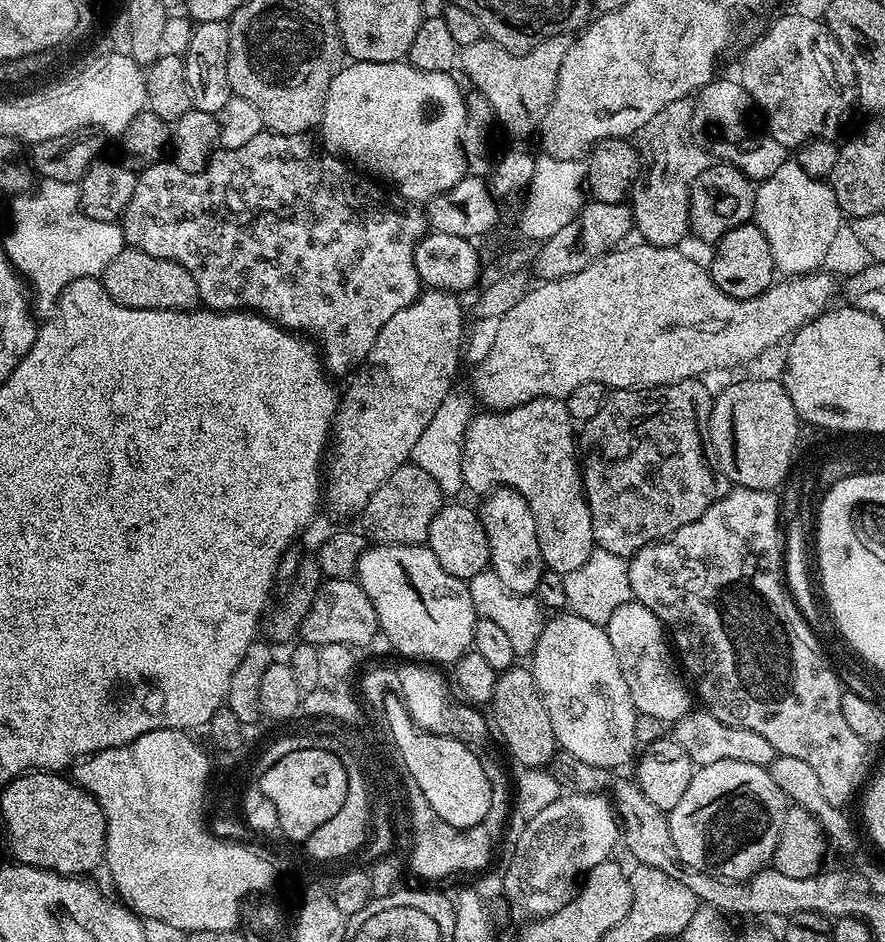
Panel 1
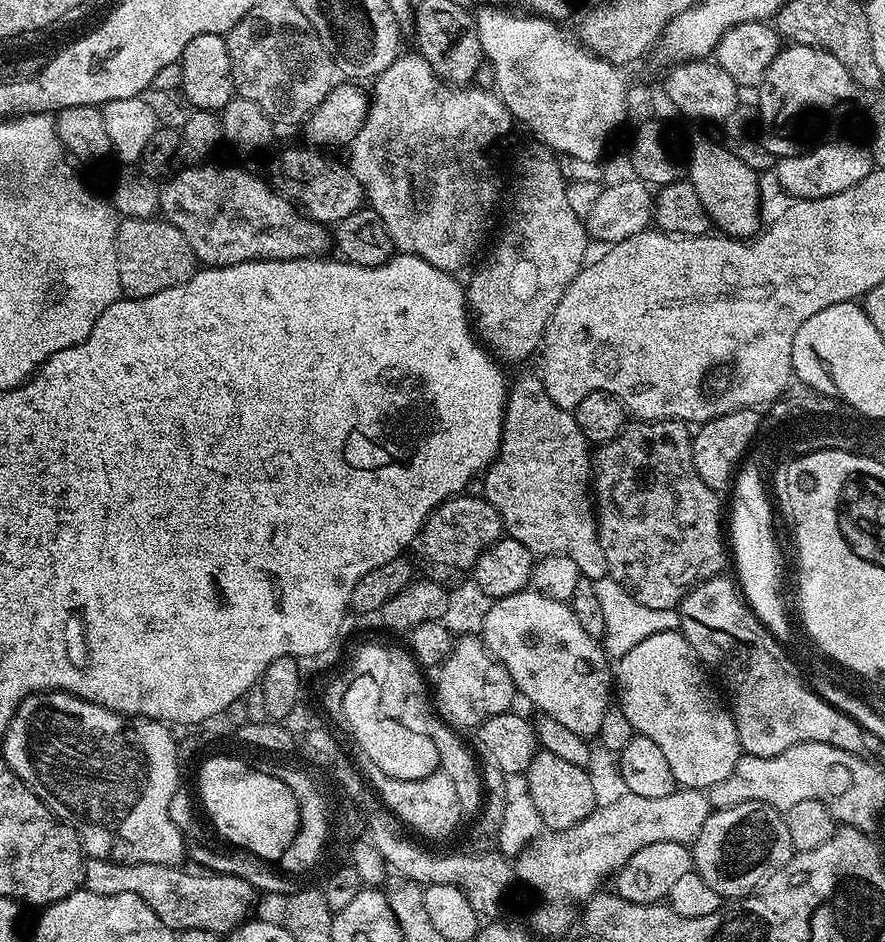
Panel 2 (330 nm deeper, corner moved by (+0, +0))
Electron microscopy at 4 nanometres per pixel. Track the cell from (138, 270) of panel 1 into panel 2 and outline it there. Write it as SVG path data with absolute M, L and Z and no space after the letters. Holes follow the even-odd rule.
M163 218L121 219L116 234L118 278L121 293L129 300L150 298L162 290L182 286L198 270L198 261L182 230Z

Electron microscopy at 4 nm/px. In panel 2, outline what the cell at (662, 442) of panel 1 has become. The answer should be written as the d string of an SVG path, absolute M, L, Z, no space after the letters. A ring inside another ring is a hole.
M645 420L643 422L632 422L625 427L623 432L618 433L614 439L605 444L599 445L595 449L592 457L592 475L594 477L594 511L598 521L598 531L600 533L600 545L602 546L602 554L606 554L606 566L608 567L608 575L612 579L617 580L618 583L626 589L626 591L633 596L638 602L642 602L642 606L651 606L653 610L670 610L676 608L680 601L684 599L688 589L696 587L701 584L703 580L708 580L712 576L721 575L729 567L730 564L730 548L726 543L726 504L722 499L721 493L715 492L710 486L706 486L706 482L702 482L702 478L698 478L698 474L694 470L694 462L692 461L692 438L693 433L690 431L689 425L685 424L683 420Z

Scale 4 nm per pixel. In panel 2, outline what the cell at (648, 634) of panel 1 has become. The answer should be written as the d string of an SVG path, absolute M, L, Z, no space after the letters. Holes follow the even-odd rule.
M679 630L650 634L650 638L638 642L638 646L634 646L630 654L622 657L614 668L614 688L617 693L620 691L618 706L626 714L626 718L630 718L633 733L650 738L650 742L655 742L662 749L662 754L670 765L670 774L674 774L677 785L701 790L714 787L722 782L722 778L730 778L742 755L732 713L726 707L721 693L712 689L713 681L710 676L708 681L707 675L709 673L705 665L701 664L690 642Z

